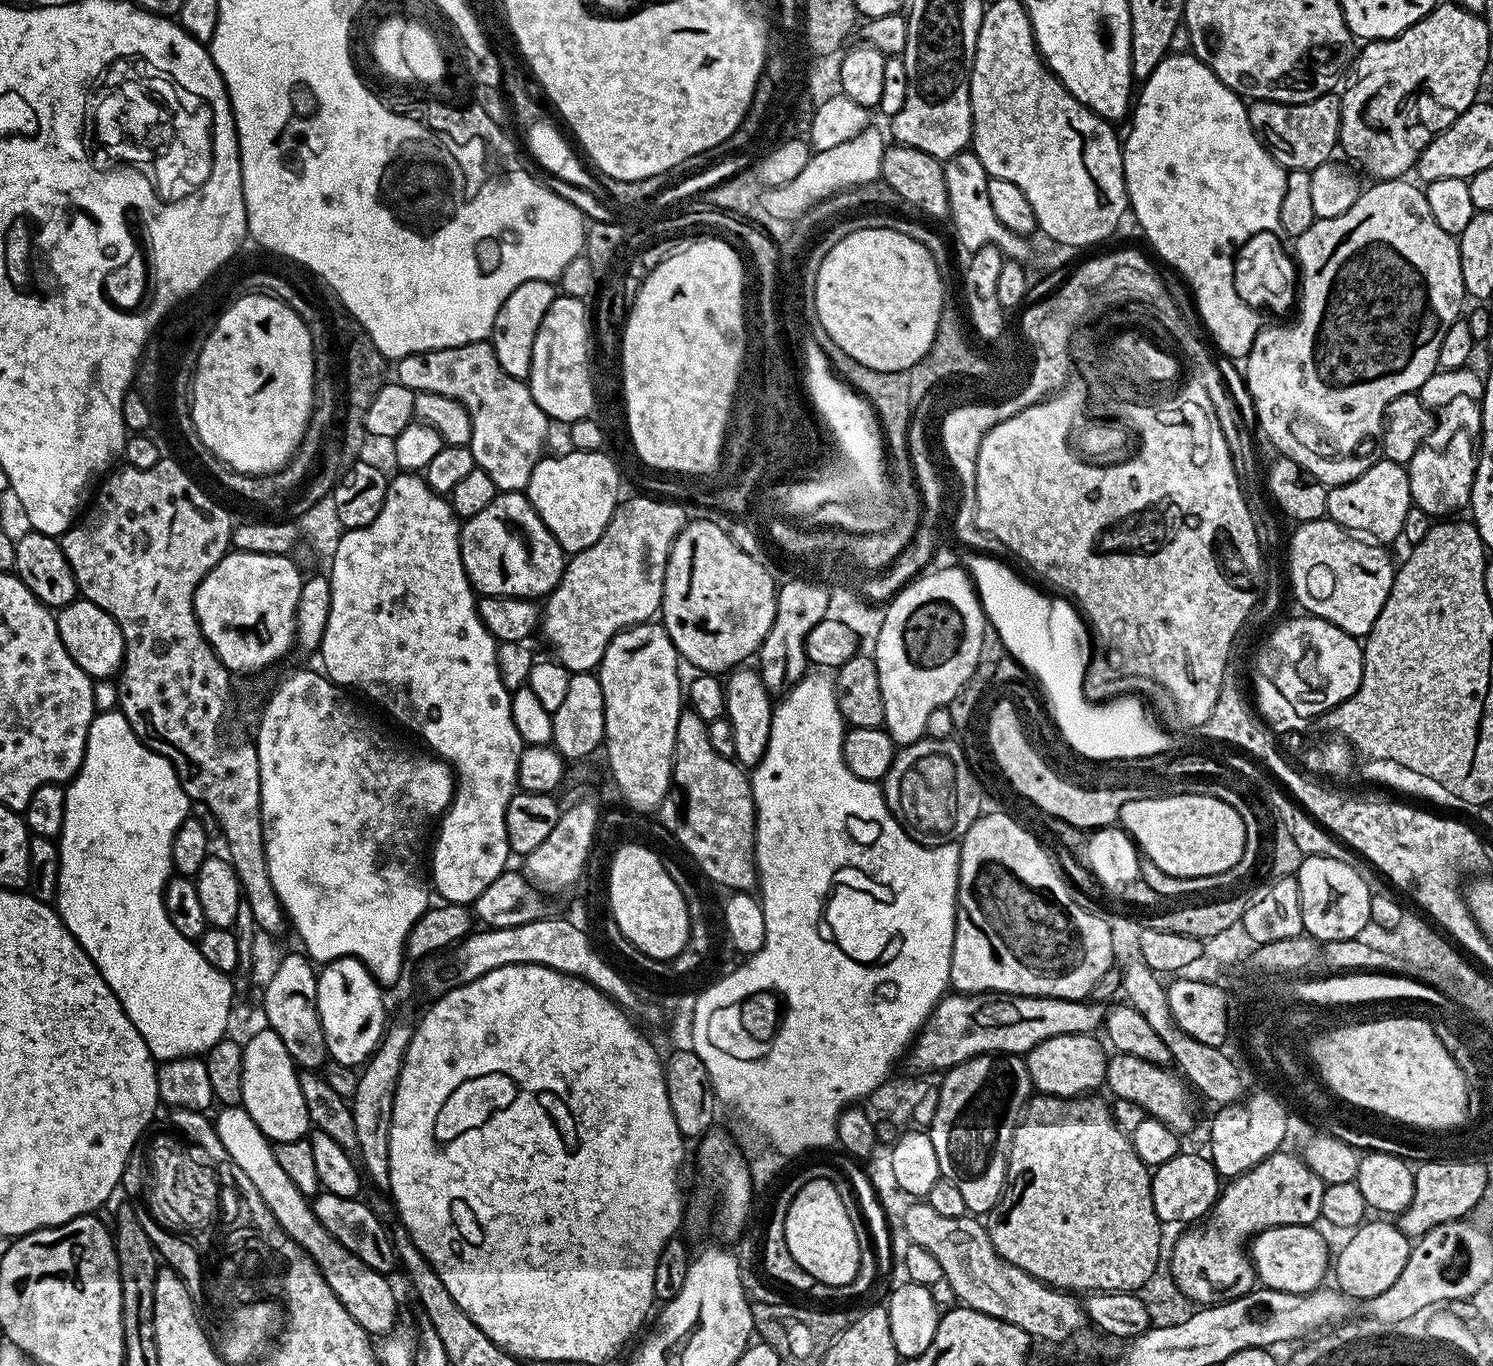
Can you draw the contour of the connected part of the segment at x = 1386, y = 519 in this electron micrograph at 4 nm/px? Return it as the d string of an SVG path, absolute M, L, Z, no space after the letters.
M1378 458L1358 479L1328 488L1327 515L1343 528L1376 542L1397 539L1402 522L1406 522L1406 514L1413 506L1407 467L1393 460Z

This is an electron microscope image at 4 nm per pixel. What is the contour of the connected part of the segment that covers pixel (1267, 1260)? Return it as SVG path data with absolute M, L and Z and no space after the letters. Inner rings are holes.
M1310 1224L1274 1226L1262 1230L1250 1241L1252 1264L1259 1283L1276 1291L1310 1293L1325 1283L1324 1275L1330 1272L1330 1252L1319 1227Z

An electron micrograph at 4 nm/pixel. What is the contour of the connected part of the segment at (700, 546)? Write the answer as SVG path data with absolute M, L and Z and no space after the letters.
M689 519L684 525L684 529L677 534L674 546L670 550L670 558L666 562L666 578L664 579L664 589L662 590L662 602L660 603L659 615L670 638L674 642L677 653L683 658L685 663L690 662L697 671L704 674L721 674L735 669L738 665L745 663L747 656L755 657L759 653L760 646L766 639L772 623L775 620L775 606L778 589L778 581L768 573L768 568L763 564L763 559L746 554L746 550L738 550L738 546L732 540L727 531L724 532L712 520L692 520Z

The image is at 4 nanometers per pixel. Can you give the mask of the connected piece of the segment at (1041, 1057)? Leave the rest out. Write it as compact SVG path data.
M1066 1034L1058 1038L1046 1038L1046 1042L1029 1050L1026 1054L1026 1063L1033 1089L1045 1096L1065 1098L1095 1093L1096 1087L1099 1084L1101 1087L1105 1083L1104 1075L1108 1065L1108 1056L1100 1049L1096 1038L1092 1034Z

